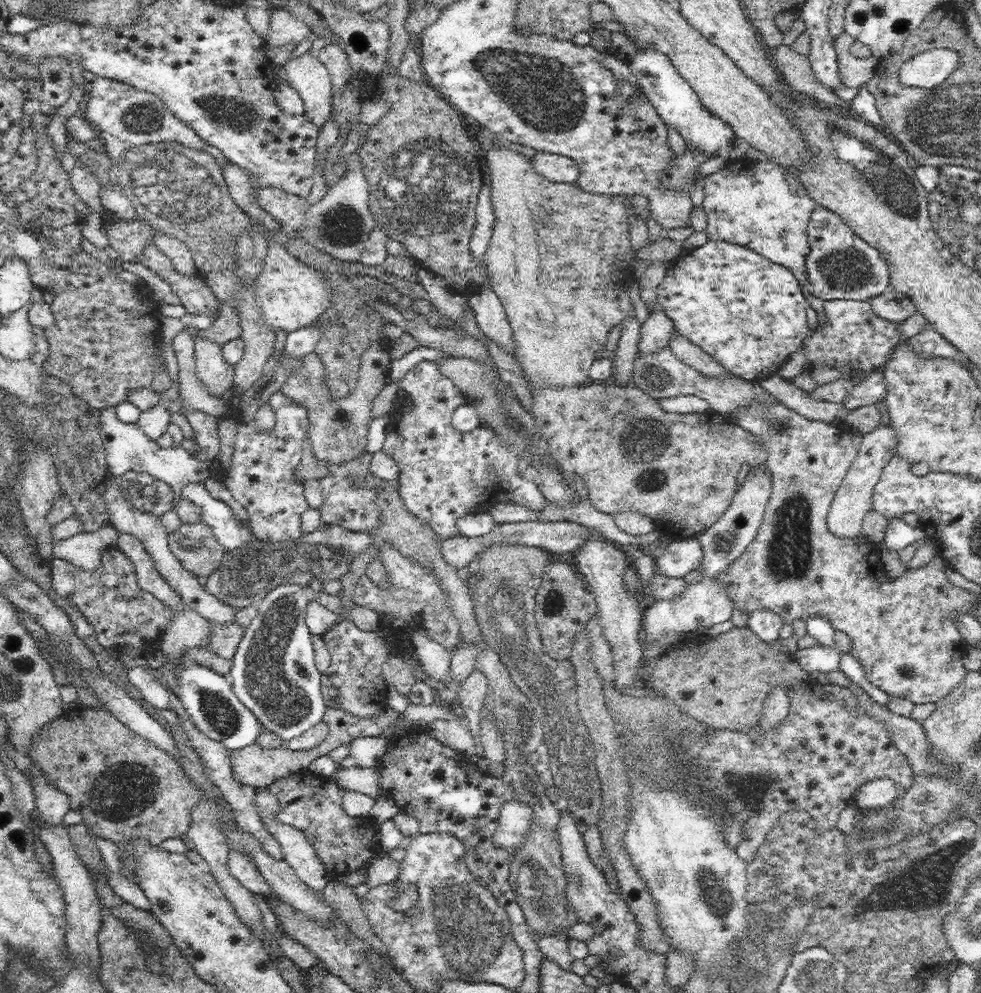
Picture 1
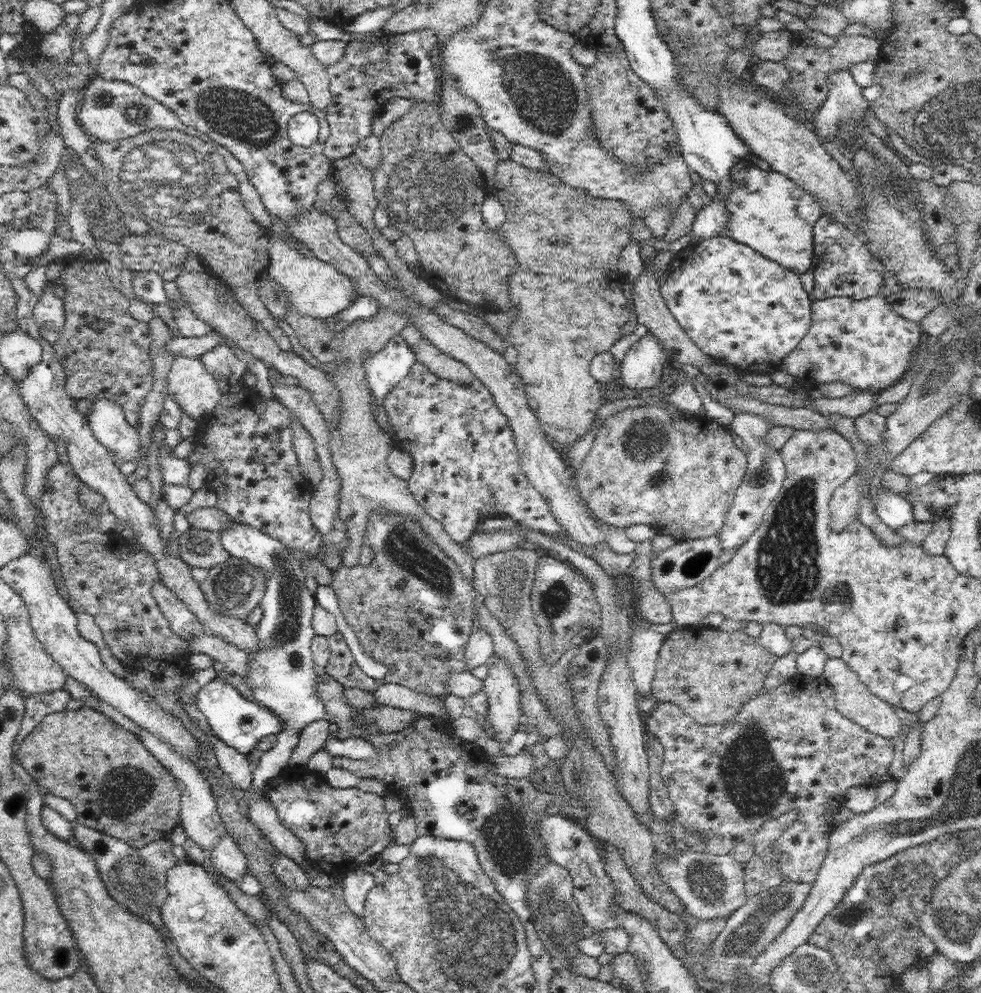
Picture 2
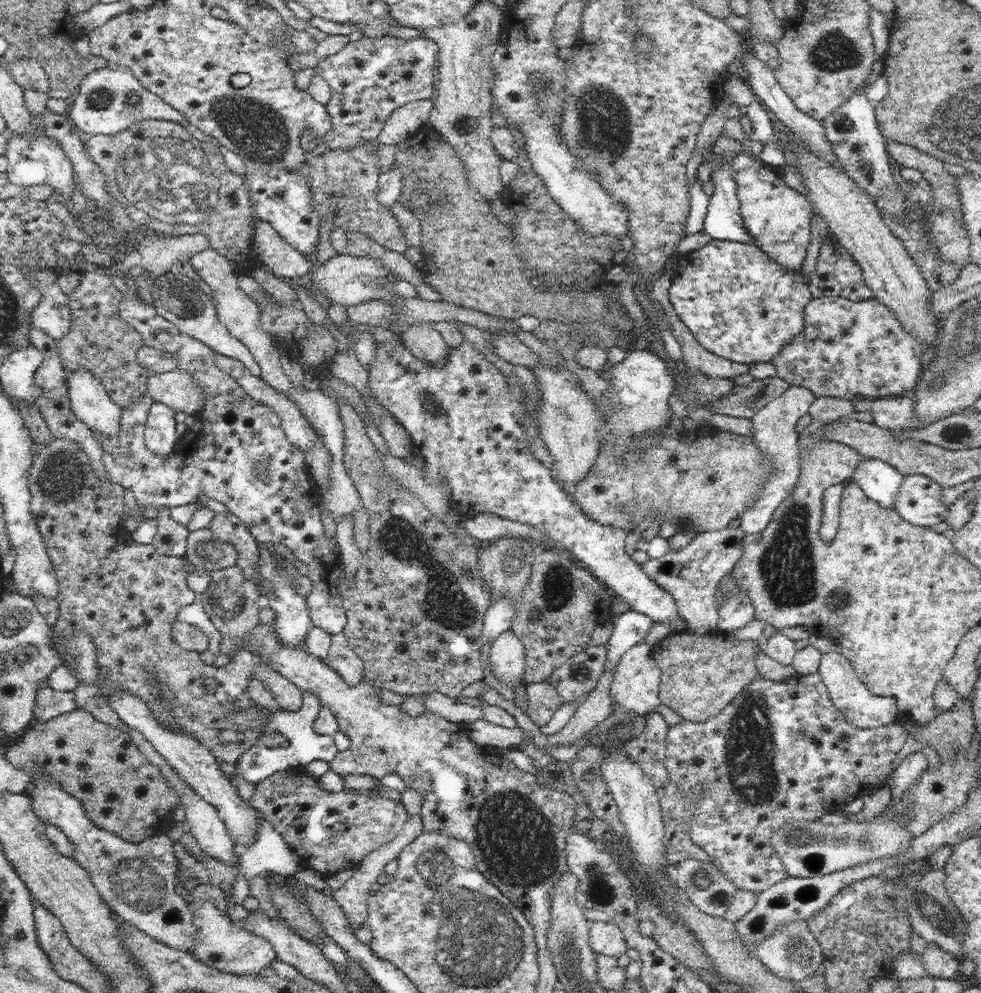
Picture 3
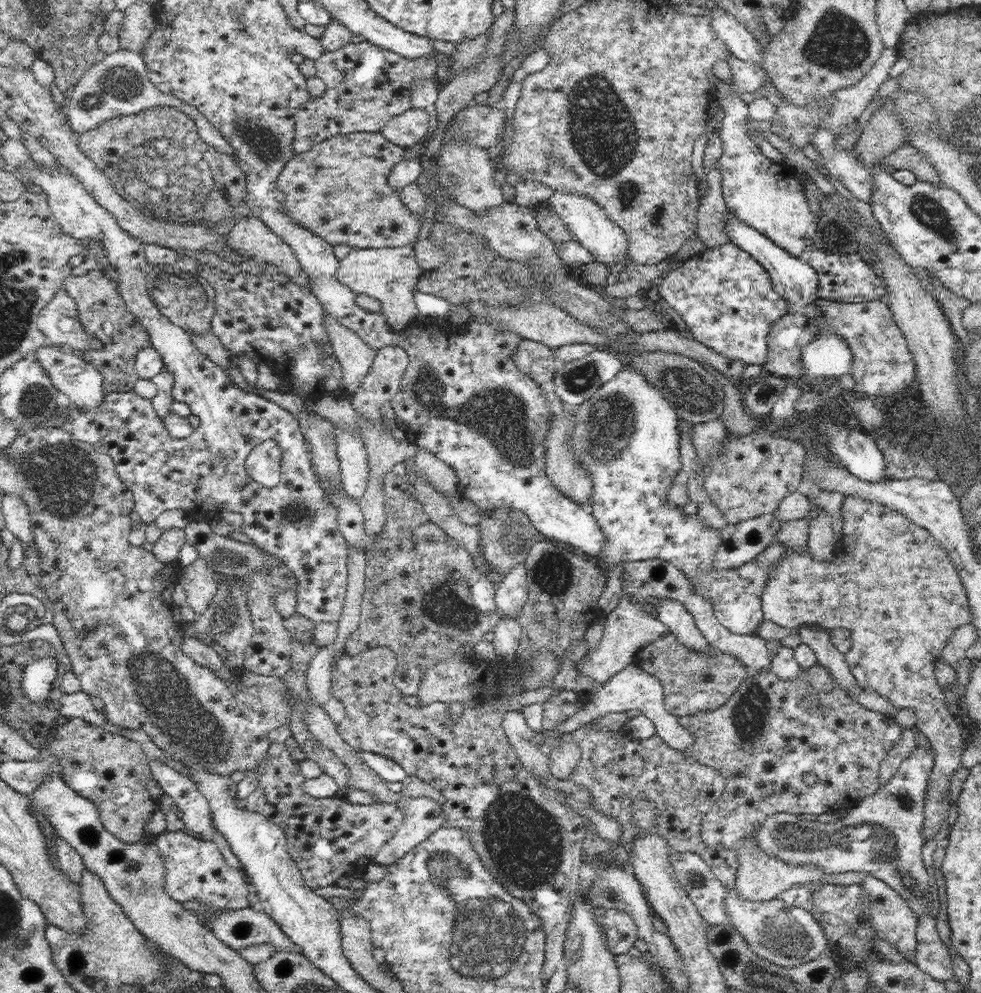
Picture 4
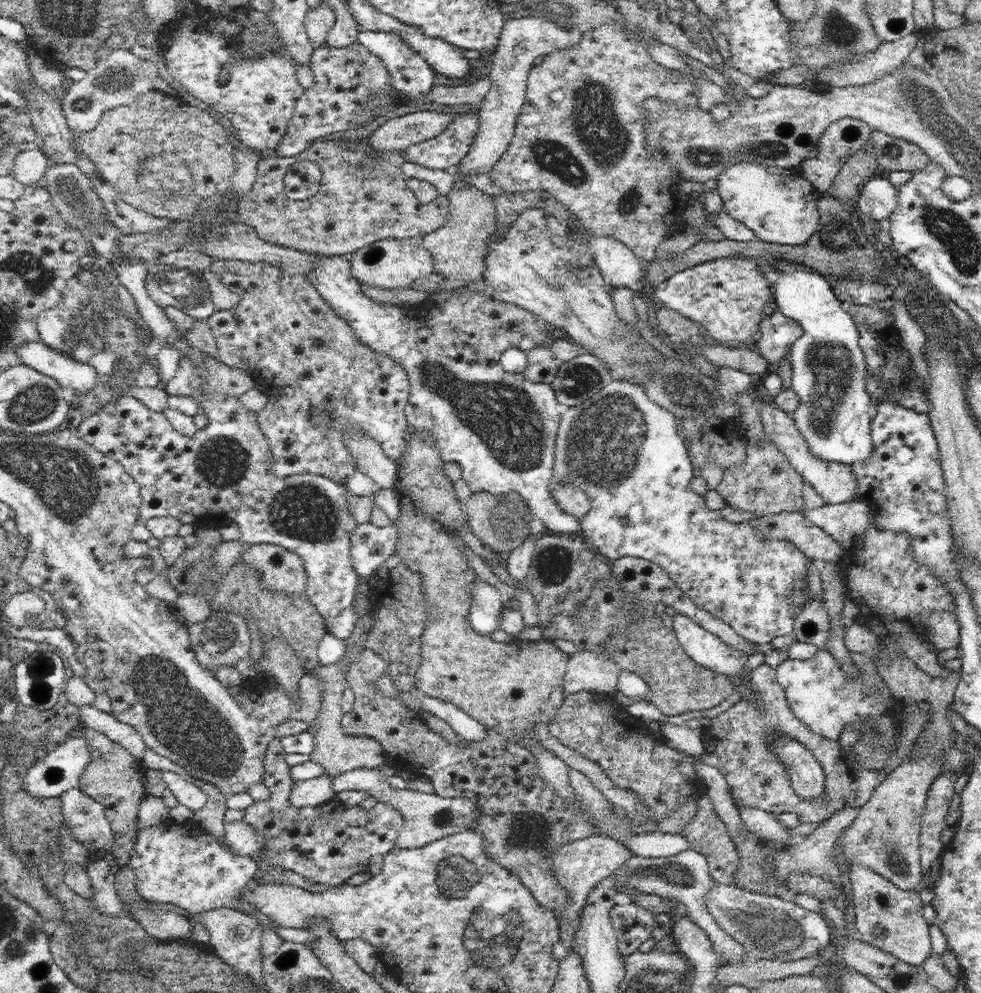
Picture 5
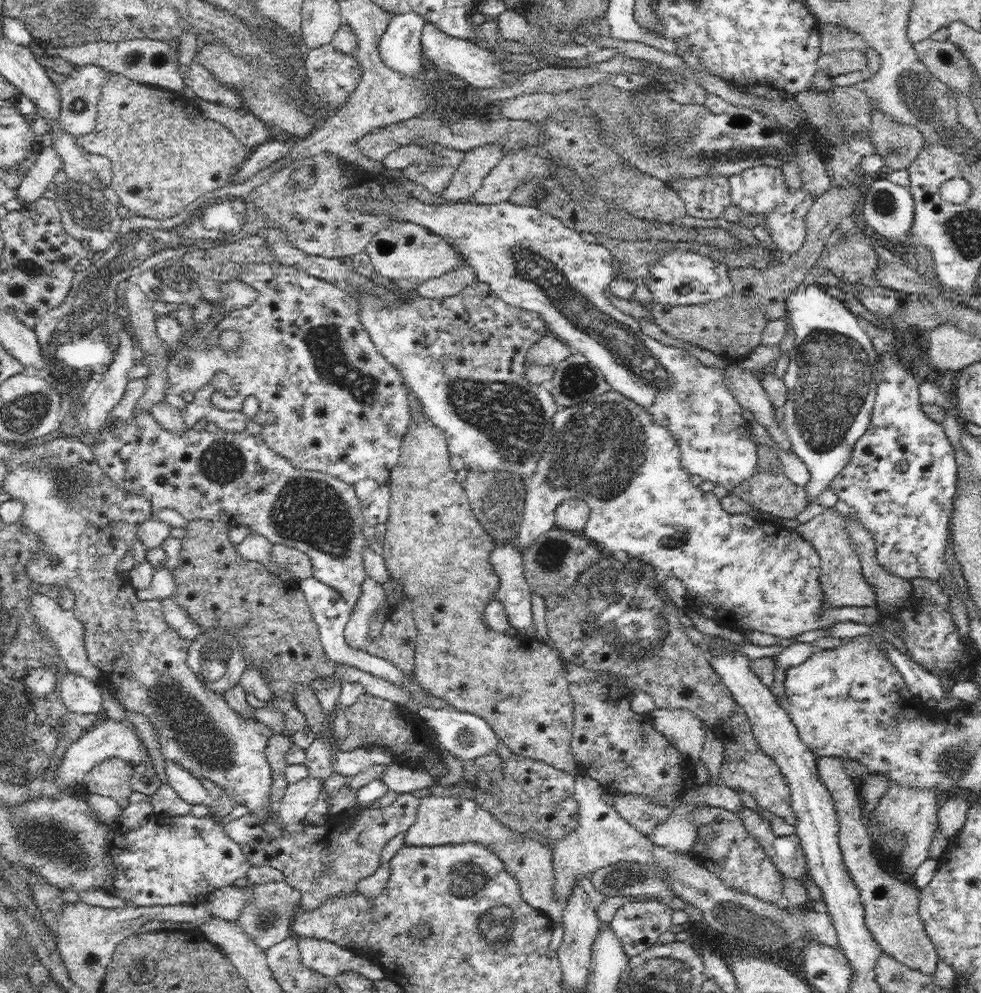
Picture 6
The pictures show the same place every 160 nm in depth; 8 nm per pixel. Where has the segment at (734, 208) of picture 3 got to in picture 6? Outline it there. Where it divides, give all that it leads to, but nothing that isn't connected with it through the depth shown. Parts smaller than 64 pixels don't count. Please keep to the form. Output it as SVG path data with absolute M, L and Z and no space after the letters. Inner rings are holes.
M802 283L787 298L786 306L790 324L796 333L796 358L782 378L789 396L779 412L792 443L792 451L802 459L811 474L805 486L808 506L819 498L832 479L848 464L856 441L868 430L877 393L878 360L874 345L856 315L820 284Z

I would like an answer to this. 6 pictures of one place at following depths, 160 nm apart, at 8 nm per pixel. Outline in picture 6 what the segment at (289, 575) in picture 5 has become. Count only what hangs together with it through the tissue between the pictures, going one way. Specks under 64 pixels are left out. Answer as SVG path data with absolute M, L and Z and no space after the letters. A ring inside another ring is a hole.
M273 544L272 561L276 561L278 569L284 569L293 580L298 582L313 577L312 559L296 548Z

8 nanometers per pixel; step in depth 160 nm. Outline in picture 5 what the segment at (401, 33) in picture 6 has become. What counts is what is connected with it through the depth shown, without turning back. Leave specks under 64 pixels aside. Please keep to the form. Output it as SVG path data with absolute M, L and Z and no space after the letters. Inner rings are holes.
M360 29L357 34L357 42L363 44L371 54L383 60L391 75L391 85L396 88L396 92L408 95L412 99L424 99L432 91L435 72L418 53L414 52L404 42L404 39L399 34Z

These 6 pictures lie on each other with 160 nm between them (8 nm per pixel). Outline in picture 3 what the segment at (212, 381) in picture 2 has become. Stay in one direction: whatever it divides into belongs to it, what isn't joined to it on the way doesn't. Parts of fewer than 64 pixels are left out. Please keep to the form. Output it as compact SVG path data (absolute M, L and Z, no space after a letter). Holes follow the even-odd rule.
M166 371L151 375L146 382L147 392L156 402L163 402L175 411L181 410L187 416L201 411L206 397L198 387L194 375L186 371Z

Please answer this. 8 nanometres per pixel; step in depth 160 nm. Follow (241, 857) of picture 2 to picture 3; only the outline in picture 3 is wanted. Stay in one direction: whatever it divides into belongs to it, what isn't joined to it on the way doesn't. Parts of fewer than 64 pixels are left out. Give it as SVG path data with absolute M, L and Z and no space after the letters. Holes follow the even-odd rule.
M130 729L127 732L131 736L131 739L137 744L139 751L150 761L150 763L160 767L162 775L166 777L168 785L174 787L174 791L180 795L180 804L184 807L185 810L185 820L188 822L192 836L197 840L197 843L200 844L201 849L205 854L209 854L212 858L216 860L223 860L224 862L233 863L236 861L234 857L239 851L237 847L234 846L234 841L230 839L230 833L226 831L226 825L219 818L217 814L216 807L209 802L206 802L199 794L196 794L193 791L193 788L186 782L184 782L178 775L177 771L172 768L168 761L150 744L150 741L137 730Z

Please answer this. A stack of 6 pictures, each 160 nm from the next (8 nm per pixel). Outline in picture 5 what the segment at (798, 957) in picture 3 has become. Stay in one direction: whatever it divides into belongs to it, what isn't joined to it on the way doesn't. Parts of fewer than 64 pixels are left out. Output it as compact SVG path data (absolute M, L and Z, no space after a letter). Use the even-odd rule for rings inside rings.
M714 881L704 904L720 928L758 959L796 961L819 953L830 944L828 919L796 905L794 901Z

